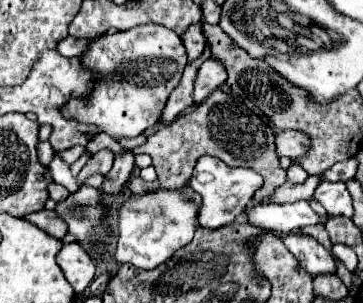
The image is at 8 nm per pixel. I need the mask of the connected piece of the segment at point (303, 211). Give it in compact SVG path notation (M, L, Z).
M296 201L288 205L256 205L252 209L246 209L246 213L248 223L280 233L290 233L320 223L320 217L312 211L308 201Z

